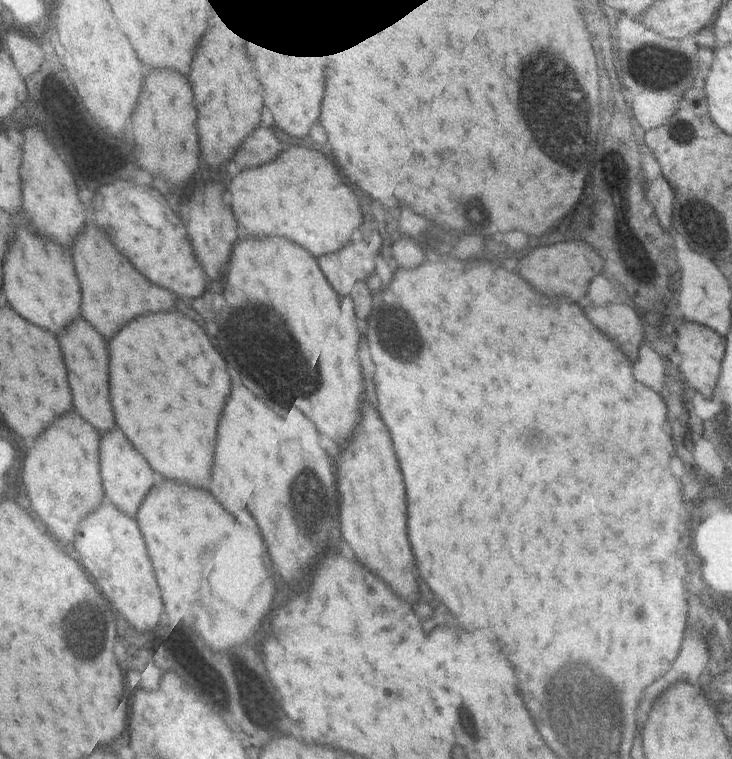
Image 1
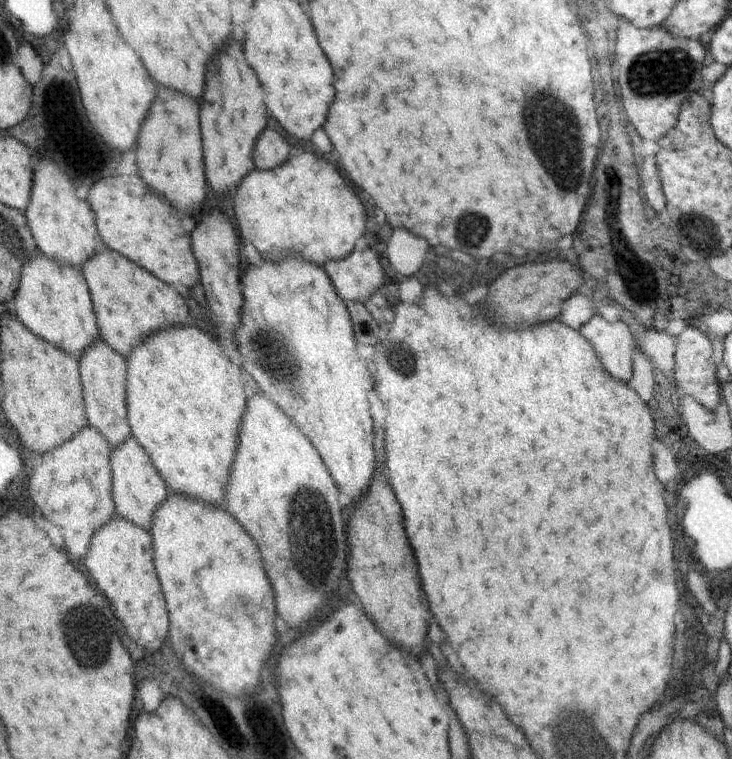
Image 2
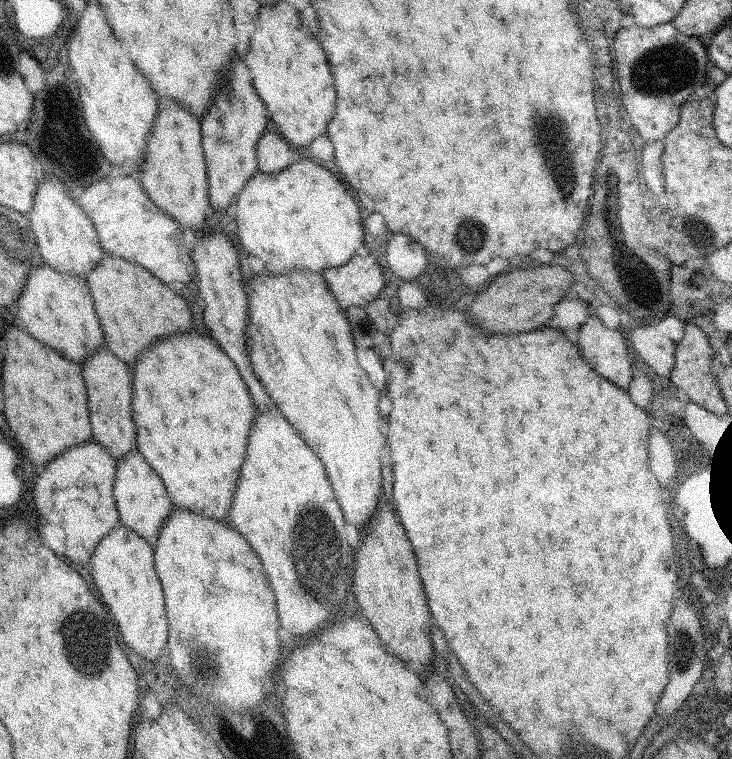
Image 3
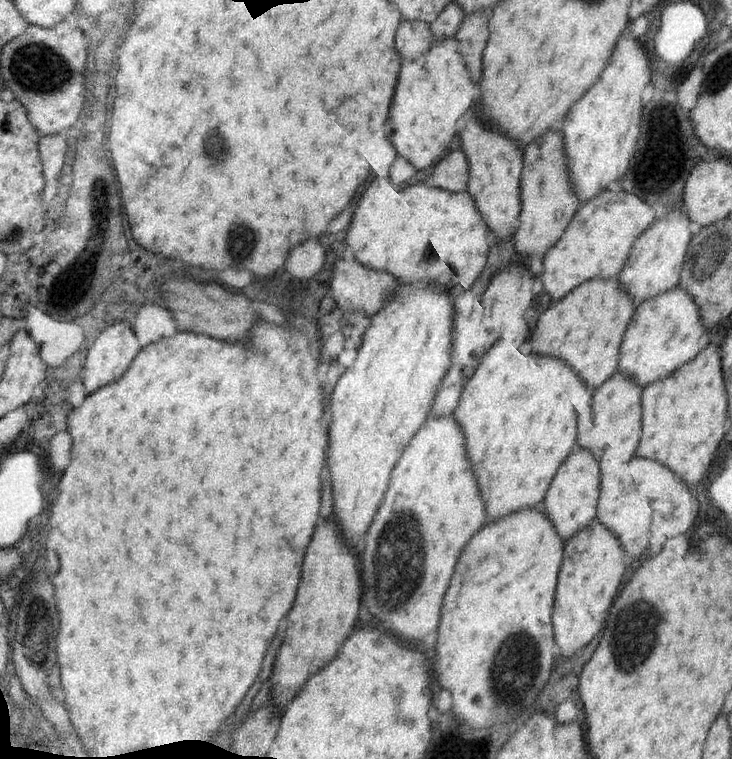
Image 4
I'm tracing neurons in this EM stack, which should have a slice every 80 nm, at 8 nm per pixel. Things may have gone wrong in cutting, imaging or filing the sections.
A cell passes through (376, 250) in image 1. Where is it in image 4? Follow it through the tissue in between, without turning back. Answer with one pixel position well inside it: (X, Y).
(354, 287)

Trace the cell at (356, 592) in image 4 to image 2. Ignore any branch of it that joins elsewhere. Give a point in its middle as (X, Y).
(386, 576)

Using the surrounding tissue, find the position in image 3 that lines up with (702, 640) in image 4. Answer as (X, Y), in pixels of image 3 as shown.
(18, 653)

